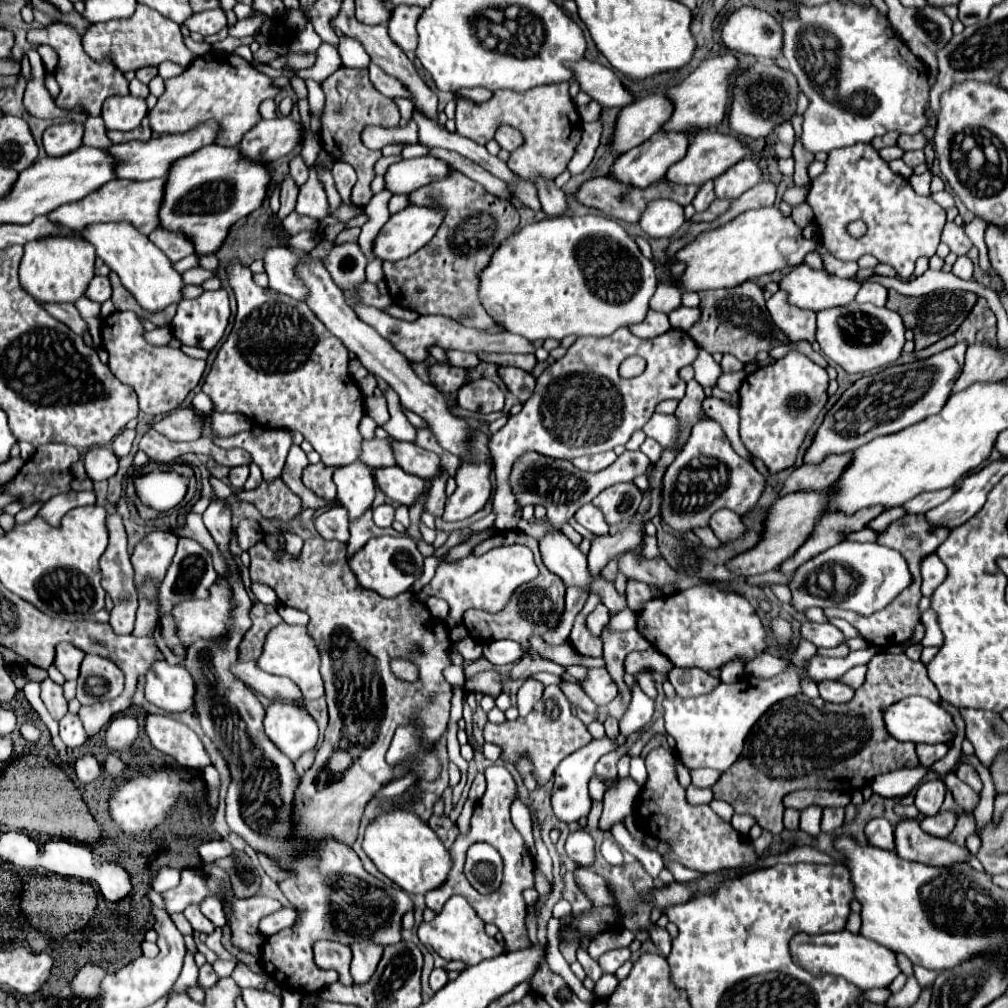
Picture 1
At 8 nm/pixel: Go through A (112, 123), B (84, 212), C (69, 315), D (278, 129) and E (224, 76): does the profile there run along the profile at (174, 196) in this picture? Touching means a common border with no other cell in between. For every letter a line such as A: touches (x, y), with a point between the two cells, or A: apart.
A: apart
B: touches (162, 203)
C: apart
D: touches (250, 158)
E: touches (225, 145)

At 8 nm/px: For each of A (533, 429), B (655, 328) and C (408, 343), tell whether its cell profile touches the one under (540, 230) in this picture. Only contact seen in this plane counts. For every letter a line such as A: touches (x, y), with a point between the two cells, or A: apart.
A: touches (602, 336)
B: touches (641, 320)
C: touches (519, 335)

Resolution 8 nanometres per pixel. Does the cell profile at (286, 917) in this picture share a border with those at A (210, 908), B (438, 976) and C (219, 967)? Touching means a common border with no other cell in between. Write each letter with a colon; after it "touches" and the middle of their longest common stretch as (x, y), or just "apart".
A: apart
B: apart
C: apart

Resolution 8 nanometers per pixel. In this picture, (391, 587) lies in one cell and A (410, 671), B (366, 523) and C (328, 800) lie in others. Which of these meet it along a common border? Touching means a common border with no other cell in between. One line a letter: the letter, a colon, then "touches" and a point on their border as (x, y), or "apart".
A: apart
B: touches (371, 538)
C: touches (368, 587)

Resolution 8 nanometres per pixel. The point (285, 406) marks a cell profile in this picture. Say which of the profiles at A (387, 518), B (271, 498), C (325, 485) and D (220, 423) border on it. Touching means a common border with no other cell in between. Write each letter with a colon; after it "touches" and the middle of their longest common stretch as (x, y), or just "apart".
A: apart
B: apart
C: touches (328, 465)
D: touches (237, 413)

